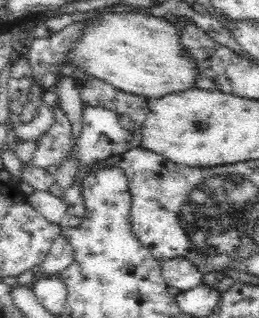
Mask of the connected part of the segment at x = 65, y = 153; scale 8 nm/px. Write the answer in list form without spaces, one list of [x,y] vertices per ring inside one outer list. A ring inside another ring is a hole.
[[[58,100],[50,106],[53,112],[53,126],[35,140],[34,160],[29,166],[46,168],[54,165],[61,167],[70,156],[73,126],[67,114],[61,109]]]

